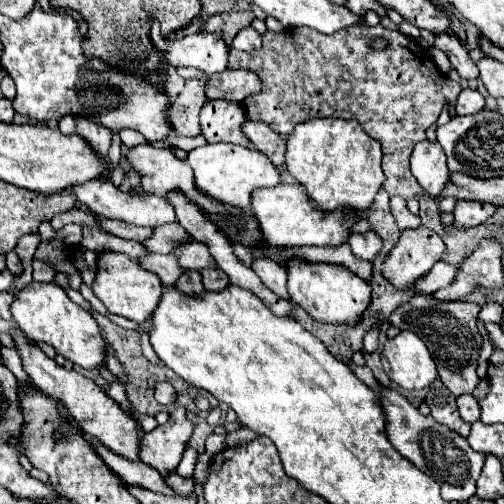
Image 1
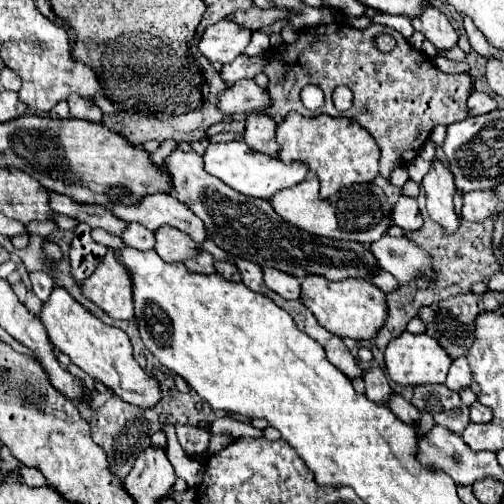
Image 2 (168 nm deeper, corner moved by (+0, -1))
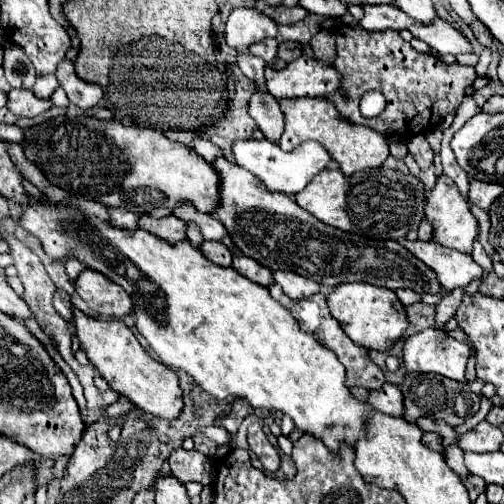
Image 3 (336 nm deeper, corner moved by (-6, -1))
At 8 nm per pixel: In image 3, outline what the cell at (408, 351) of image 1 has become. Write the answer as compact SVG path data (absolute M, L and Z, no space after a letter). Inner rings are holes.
M425 329L405 339L401 361L407 373L437 373L455 381L465 381L467 343L437 331Z

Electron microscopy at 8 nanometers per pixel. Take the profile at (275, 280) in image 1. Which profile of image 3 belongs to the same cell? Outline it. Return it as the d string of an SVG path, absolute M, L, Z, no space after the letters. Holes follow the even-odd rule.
M275 271L273 273L273 279L277 285L281 285L283 293L289 295L291 299L299 301L299 299L305 299L305 297L311 297L315 293L319 293L319 283L315 281L307 281L305 277L299 277L295 273L287 273L287 271Z

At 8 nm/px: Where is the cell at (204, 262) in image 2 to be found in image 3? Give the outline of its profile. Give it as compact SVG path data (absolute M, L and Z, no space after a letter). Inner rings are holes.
M205 241L205 243L199 245L199 251L201 251L211 263L215 263L215 265L219 265L219 267L229 267L229 265L231 265L233 255L231 255L231 251L229 251L223 243L219 243L219 241Z

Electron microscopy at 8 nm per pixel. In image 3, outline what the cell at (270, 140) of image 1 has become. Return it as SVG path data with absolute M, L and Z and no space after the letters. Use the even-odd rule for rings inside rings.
M255 93L249 101L249 115L257 123L257 129L265 135L267 141L277 143L283 133L283 113L279 101L269 93Z

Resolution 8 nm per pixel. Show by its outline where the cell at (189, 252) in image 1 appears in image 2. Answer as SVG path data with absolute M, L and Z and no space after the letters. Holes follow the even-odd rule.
M163 225L161 229L155 231L155 247L157 255L167 261L167 263L177 263L177 261L185 261L189 257L197 255L197 243L181 233L179 229L173 229L169 225Z

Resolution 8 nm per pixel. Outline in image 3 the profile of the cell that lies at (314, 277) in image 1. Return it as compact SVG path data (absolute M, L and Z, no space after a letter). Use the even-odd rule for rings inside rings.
M343 283L327 295L327 305L349 339L365 349L387 351L407 329L407 317L401 301L385 287L375 287L369 283Z

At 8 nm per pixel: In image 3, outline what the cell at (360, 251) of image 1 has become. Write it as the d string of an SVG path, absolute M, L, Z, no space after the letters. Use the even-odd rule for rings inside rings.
M399 241L411 255L415 255L421 263L425 263L439 281L441 291L437 294L425 293L422 301L429 305L436 305L443 293L451 293L455 287L467 287L473 279L477 279L483 271L473 261L471 255L459 253L455 249L447 249L433 241Z

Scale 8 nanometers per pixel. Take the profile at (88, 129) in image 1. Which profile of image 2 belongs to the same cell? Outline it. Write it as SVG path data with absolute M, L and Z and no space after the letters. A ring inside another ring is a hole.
M73 95L73 97L67 99L67 103L69 103L71 117L87 119L87 121L93 121L93 123L101 123L103 113L101 113L101 109L99 109L93 101L89 101L89 99L85 99L85 97Z

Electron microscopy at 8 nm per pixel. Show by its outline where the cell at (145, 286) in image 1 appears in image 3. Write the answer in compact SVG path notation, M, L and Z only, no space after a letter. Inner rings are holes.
M85 269L77 277L75 291L99 315L119 319L133 311L133 301L127 291L95 269Z

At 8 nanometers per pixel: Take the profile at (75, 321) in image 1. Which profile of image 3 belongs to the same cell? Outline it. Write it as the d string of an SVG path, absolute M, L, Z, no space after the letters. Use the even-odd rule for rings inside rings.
M73 309L73 319L79 349L85 351L91 365L101 373L101 377L109 383L113 391L127 397L135 407L155 417L171 419L179 415L179 411L183 409L183 401L175 371L151 359L123 321L99 321L81 313L79 309Z

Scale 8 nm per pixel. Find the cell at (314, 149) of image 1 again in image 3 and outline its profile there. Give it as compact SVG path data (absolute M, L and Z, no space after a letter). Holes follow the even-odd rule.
M299 97L299 99L279 101L279 103L281 103L281 111L285 115L285 131L279 139L279 147L283 151L291 151L305 141L317 141L329 151L331 159L339 165L339 171L345 177L351 177L353 173L363 171L363 169L375 169L375 167L383 165L385 159L389 157L387 137L379 137L379 133L375 133L373 129L367 129L363 125L349 123L345 117L341 117L337 113L337 109L327 99L319 99L319 97L301 99Z

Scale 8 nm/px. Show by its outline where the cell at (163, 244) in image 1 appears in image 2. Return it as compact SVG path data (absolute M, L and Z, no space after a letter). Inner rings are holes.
M127 223L121 239L125 245L137 247L137 249L153 249L153 233L147 231L141 223Z

